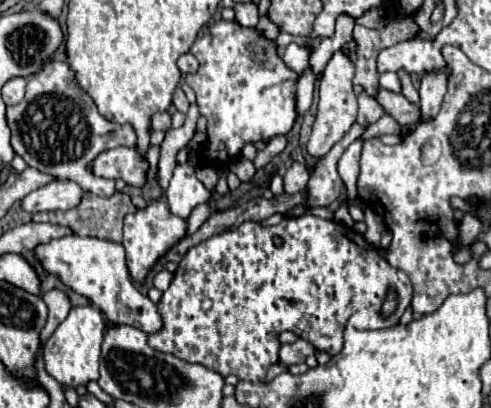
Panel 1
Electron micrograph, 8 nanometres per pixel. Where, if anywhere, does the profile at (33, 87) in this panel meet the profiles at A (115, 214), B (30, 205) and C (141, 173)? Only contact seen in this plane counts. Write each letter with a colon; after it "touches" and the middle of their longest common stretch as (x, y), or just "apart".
A: touches (100, 195)
B: touches (65, 179)
C: touches (104, 151)

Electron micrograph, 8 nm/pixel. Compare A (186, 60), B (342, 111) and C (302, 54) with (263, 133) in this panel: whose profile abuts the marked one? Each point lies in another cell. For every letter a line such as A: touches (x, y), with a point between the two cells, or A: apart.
A: touches (197, 61)
B: apart
C: touches (287, 64)

